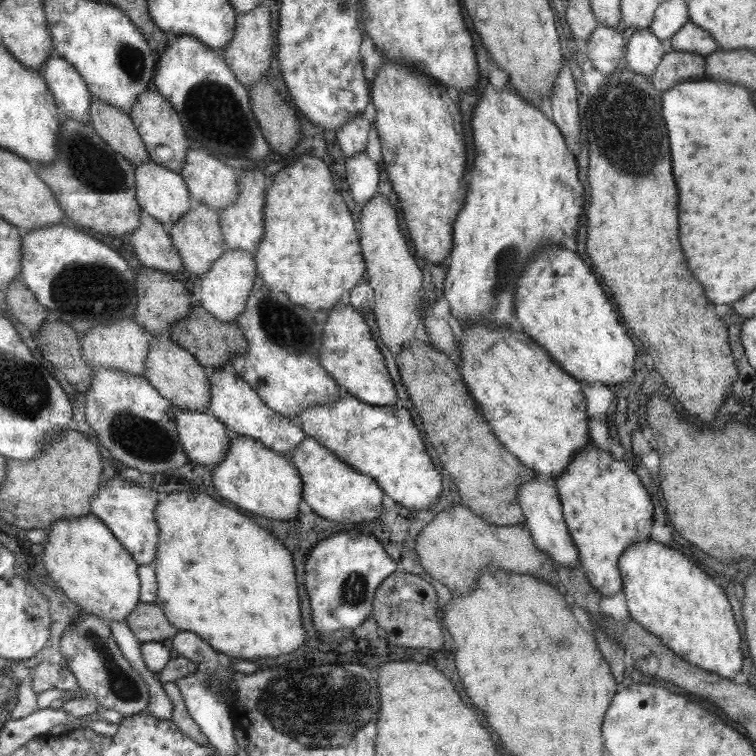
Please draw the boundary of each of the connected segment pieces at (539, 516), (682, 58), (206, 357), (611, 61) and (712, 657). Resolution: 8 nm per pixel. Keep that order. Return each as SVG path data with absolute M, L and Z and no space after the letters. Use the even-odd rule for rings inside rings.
M542 478L529 480L523 485L517 486L517 502L520 503L521 510L524 513L524 524L529 534L532 535L533 542L540 550L553 560L555 567L563 566L563 568L576 568L578 564L577 547L573 544L571 537L563 520L563 510L561 510L561 502L557 496L557 490L554 485Z
M671 51L664 53L656 72L651 74L653 86L657 90L669 90L679 82L695 82L703 78L704 57L695 53Z
M194 307L189 311L189 316L179 321L173 321L168 337L173 342L177 342L177 346L182 346L186 351L189 351L189 354L196 357L197 362L211 371L229 367L233 355L243 353L248 348L247 339L236 321L223 322L213 318L213 315L201 307Z
M598 24L584 43L582 50L593 68L599 70L603 76L607 76L615 70L615 66L623 57L625 44L621 32Z
M652 539L629 545L619 558L628 616L660 638L679 658L700 669L735 680L741 671L741 636L723 590L687 556Z

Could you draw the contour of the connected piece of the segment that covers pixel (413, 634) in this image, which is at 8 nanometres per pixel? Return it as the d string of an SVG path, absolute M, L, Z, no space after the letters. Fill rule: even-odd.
M395 572L385 577L381 581L376 594L373 597L371 616L375 620L379 632L387 632L389 638L385 638L389 644L393 646L405 646L405 648L431 648L431 650L439 650L443 646L444 635L443 627L440 626L439 618L441 610L437 606L437 594L433 586L427 584L420 576L405 574L405 572Z

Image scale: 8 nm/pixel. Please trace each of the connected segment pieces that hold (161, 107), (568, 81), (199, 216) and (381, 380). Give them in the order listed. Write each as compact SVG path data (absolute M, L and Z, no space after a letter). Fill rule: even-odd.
M150 89L141 93L140 100L137 100L127 115L132 119L140 138L147 147L149 159L181 174L181 169L184 168L185 160L188 158L187 144L185 144L186 134L183 134L183 122L172 103L154 89Z
M561 66L560 76L553 81L551 89L551 122L557 124L559 132L565 138L571 138L571 145L577 146L577 132L579 132L579 118L577 118L577 92L575 92L575 83L569 68Z
M192 202L185 216L173 223L168 235L183 260L183 270L196 275L209 272L215 265L216 258L221 257L221 253L225 253L224 250L227 248L220 228L218 211L197 202Z
M347 304L333 305L321 329L320 364L327 374L336 380L337 386L371 406L387 406L395 402L395 390L385 370L383 358L371 340L369 328L361 314Z

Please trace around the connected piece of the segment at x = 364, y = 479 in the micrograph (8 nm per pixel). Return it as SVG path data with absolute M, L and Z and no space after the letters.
M305 436L305 440L288 456L293 458L293 466L301 475L301 482L304 484L304 501L317 516L325 520L339 518L345 522L363 523L375 521L383 513L381 512L383 492L379 490L376 481L349 466L316 439Z

